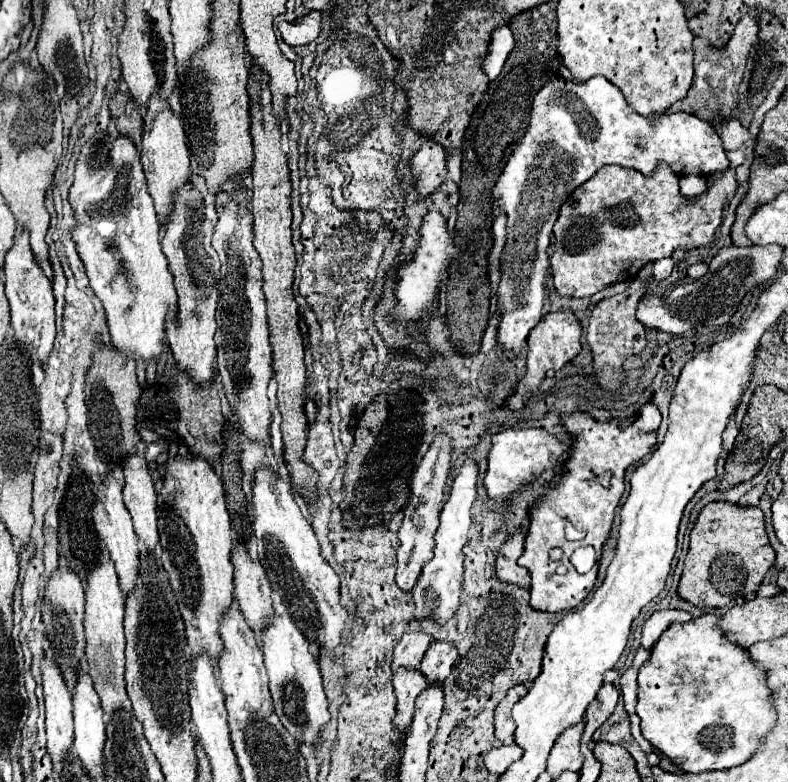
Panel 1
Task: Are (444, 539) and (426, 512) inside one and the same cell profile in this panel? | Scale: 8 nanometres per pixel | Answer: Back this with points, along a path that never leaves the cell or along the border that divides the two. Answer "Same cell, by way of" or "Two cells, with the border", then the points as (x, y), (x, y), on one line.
Two cells, with the border (412, 592), (423, 571), (424, 565), (433, 559), (434, 537), (440, 524), (440, 513), (442, 512), (445, 498), (447, 498), (450, 480)

